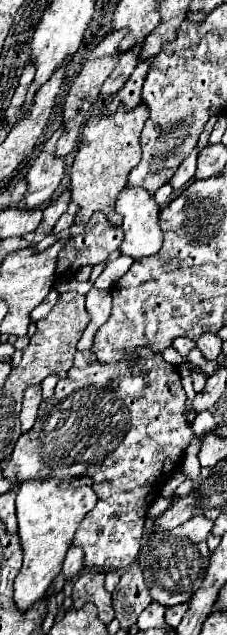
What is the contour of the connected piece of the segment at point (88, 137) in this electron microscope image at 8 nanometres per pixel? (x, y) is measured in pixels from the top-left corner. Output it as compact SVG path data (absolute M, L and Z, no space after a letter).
M145 103L127 111L125 107L117 109L111 117L91 117L81 131L79 149L75 153L75 161L71 165L71 201L79 205L75 215L75 223L87 223L95 211L107 215L107 221L113 227L121 225L121 217L115 213L117 195L123 191L127 183L129 171L141 161L139 135L149 117Z

